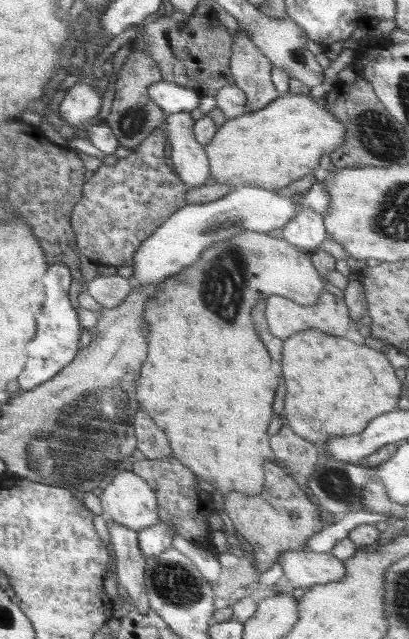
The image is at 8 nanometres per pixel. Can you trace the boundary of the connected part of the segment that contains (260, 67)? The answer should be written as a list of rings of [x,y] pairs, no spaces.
[[[241,26],[237,28],[237,34],[232,38],[231,50],[230,71],[232,72],[235,85],[239,86],[245,92],[245,96],[247,96],[247,105],[245,105],[247,112],[256,112],[277,100],[281,94],[274,86],[273,63],[269,58],[263,56],[259,46],[255,46],[253,38]]]

